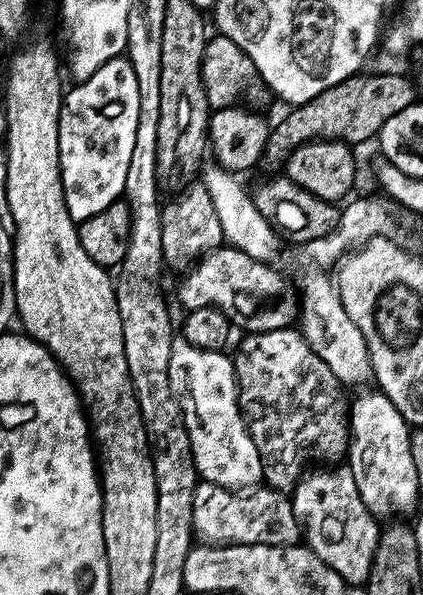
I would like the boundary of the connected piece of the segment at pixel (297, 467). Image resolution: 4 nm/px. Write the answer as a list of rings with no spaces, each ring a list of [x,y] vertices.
[[[300,329],[263,330],[249,332],[244,336],[246,338],[235,353],[241,412],[249,424],[249,431],[253,433],[255,448],[259,448],[259,456],[265,463],[264,481],[275,490],[289,492],[301,481],[313,454],[317,458],[346,457],[351,441],[351,406],[347,398],[345,402],[342,384],[315,354]]]

